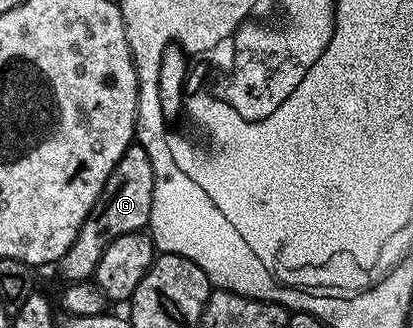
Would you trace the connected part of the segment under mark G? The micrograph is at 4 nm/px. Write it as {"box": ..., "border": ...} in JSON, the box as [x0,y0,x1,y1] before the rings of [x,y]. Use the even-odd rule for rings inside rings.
{"box":[57,144,155,283],"border":[[[133,144],[124,152],[121,160],[117,160],[109,180],[105,180],[105,188],[95,201],[85,224],[81,224],[77,240],[73,240],[73,244],[69,244],[69,252],[59,258],[57,269],[64,283],[92,281],[105,248],[109,248],[109,244],[113,244],[117,236],[143,230],[150,223],[154,187],[155,177],[149,152],[145,152],[143,146]]]}

